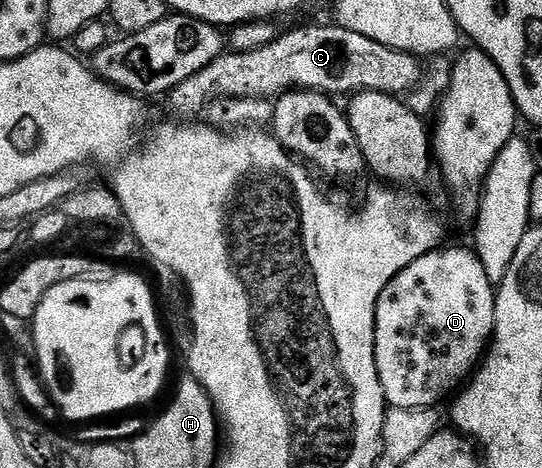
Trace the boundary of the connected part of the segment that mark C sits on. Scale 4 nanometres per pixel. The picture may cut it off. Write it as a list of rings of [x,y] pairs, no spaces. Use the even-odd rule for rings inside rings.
[[[338,26],[295,28],[284,36],[283,33],[276,35],[273,42],[252,52],[231,50],[218,56],[205,70],[181,82],[181,86],[170,93],[169,100],[172,110],[179,115],[176,117],[195,118],[216,98],[278,98],[292,90],[324,94],[384,92],[402,97],[418,86],[423,74],[420,57],[381,46],[381,42],[365,38],[365,34],[353,34],[353,30]]]

